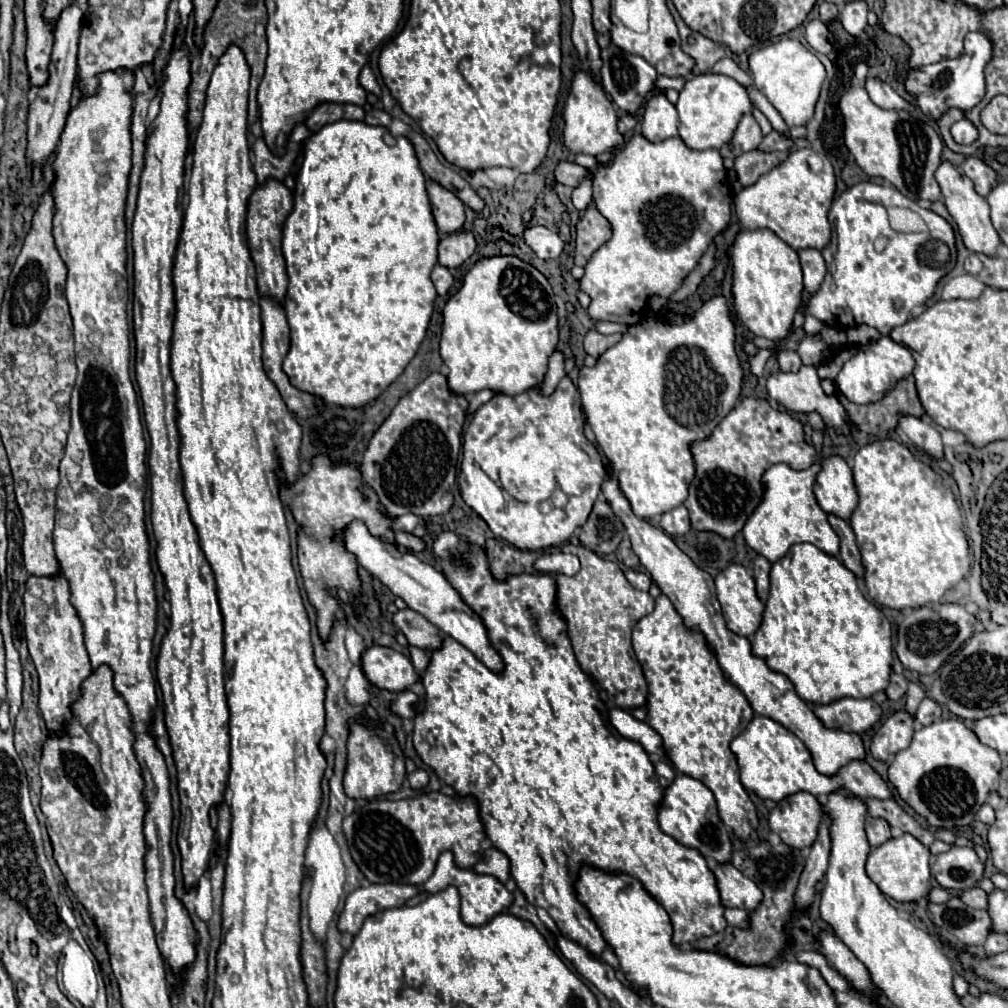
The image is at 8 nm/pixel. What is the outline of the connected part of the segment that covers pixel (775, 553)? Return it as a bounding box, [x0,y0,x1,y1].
[742,432,838,562]

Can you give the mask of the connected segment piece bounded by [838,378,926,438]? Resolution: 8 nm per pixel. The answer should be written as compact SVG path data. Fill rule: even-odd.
M914 378L900 380L892 390L886 392L886 396L878 402L858 406L848 402L842 394L838 394L844 408L848 410L850 422L854 422L860 430L874 434L878 438L884 438L886 434L892 434L898 426L900 416L916 416L924 418L926 412L920 404L920 398L916 394Z

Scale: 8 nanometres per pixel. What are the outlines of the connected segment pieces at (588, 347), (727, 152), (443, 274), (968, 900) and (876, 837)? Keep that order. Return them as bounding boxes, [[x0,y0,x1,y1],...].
[[584,330,622,358],[720,112,762,158],[432,264,454,296],[960,886,988,908],[866,818,890,848]]

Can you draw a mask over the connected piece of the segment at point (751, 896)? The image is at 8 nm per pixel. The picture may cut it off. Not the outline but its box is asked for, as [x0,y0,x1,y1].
[714,862,762,910]

